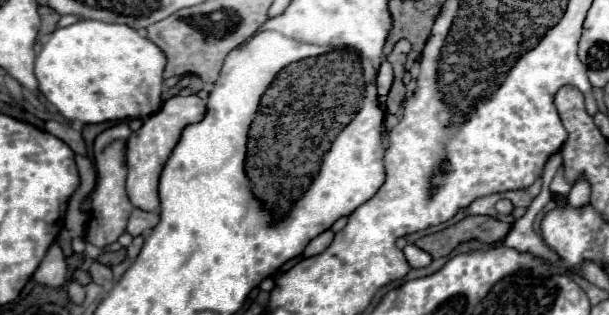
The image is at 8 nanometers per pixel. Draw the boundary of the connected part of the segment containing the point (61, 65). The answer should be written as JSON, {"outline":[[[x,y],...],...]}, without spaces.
{"outline":[[[80,19],[74,25],[58,27],[48,43],[40,49],[34,65],[38,79],[38,89],[48,103],[52,103],[58,113],[68,121],[80,123],[102,123],[102,121],[122,121],[134,117],[146,117],[156,113],[162,103],[162,71],[166,65],[164,53],[146,37],[142,37],[132,27],[120,23],[104,23],[94,19]]]}

